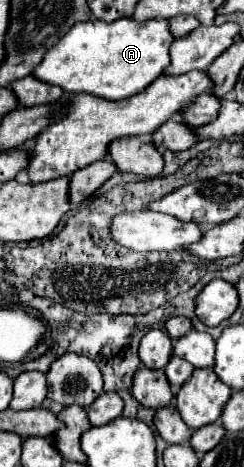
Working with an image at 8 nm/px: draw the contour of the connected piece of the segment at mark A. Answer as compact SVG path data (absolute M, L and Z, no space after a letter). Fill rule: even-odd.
M117 19L111 23L105 21L85 21L79 25L73 25L43 57L43 61L35 67L35 77L39 81L51 83L61 87L67 93L89 93L95 97L103 97L109 101L127 99L139 91L143 91L151 81L155 81L163 69L169 65L169 47L171 47L171 33L167 29L165 19L153 19L153 21L133 21L133 19Z

